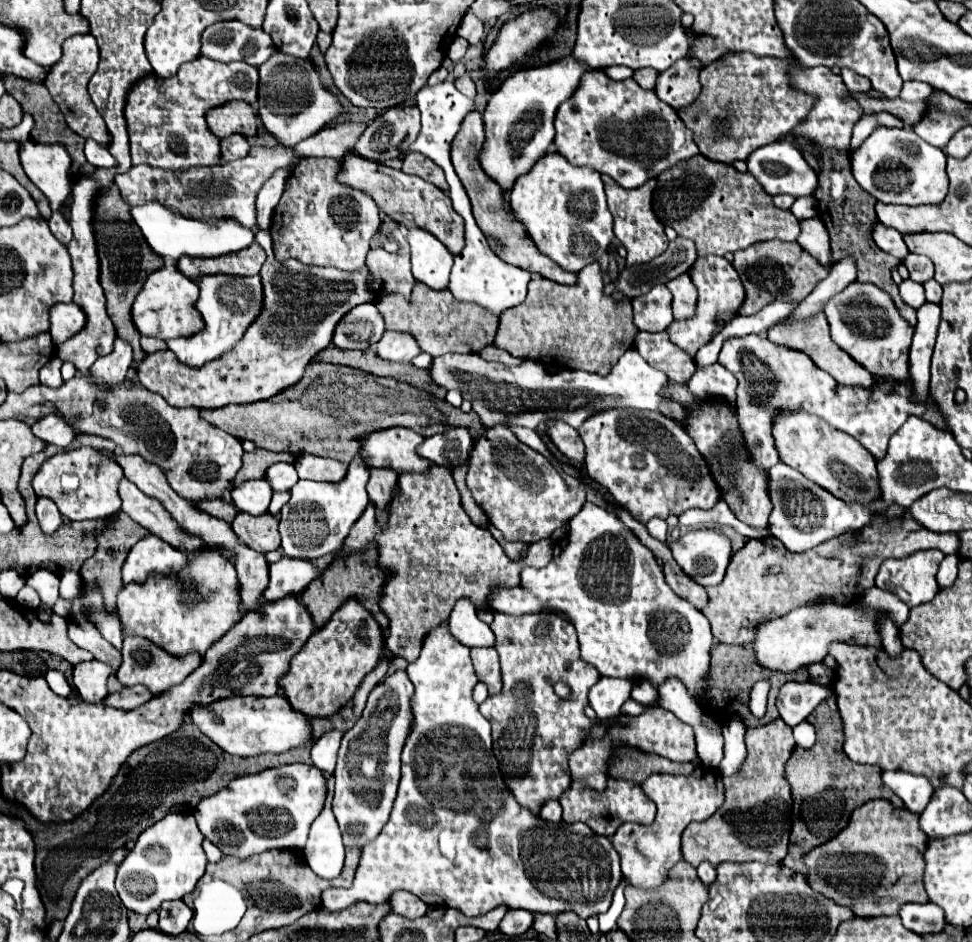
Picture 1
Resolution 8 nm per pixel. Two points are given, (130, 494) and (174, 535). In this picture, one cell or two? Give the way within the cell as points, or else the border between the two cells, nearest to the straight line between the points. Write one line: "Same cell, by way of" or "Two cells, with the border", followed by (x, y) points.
Same cell, by way of (146, 515)

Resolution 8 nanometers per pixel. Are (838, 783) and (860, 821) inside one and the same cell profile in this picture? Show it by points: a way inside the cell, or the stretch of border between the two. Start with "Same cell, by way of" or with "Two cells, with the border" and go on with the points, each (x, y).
Two cells, with the border (813, 849), (826, 844), (831, 838), (842, 832), (847, 827), (853, 812), (868, 801), (885, 799), (889, 800), (897, 808), (904, 807)

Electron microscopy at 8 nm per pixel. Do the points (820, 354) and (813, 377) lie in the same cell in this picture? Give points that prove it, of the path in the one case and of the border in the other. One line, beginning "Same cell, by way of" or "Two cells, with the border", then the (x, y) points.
Two cells, with the border (768, 339), (775, 344), (804, 352), (811, 358), (812, 363), (815, 363), (816, 367), (828, 372), (828, 375), (831, 375), (839, 384), (867, 388)

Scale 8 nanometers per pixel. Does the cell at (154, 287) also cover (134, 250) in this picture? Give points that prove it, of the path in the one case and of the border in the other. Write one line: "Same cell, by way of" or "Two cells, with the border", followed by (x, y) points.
Two cells, with the border (140, 335), (131, 318), (133, 302), (136, 300), (137, 294), (143, 289), (147, 278), (153, 272), (159, 271), (164, 265)

